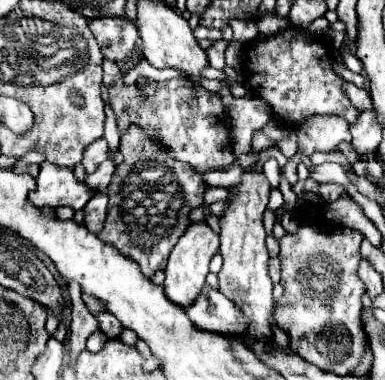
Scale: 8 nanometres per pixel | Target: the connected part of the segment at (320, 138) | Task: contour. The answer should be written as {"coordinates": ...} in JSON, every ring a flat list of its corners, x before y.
{"coordinates":[[315,115,304,120,304,126,298,126,298,152,294,156,300,162,300,156,312,156,314,152,336,152,340,142,348,142,349,123,340,116]]}

